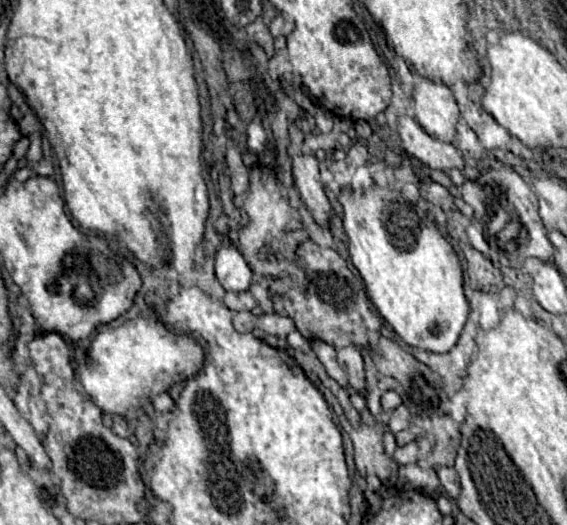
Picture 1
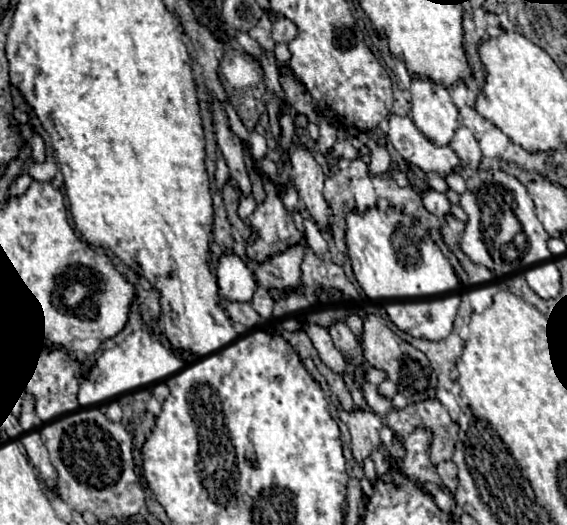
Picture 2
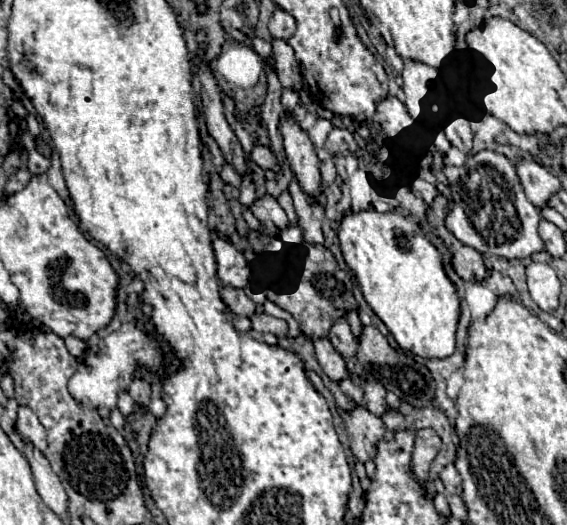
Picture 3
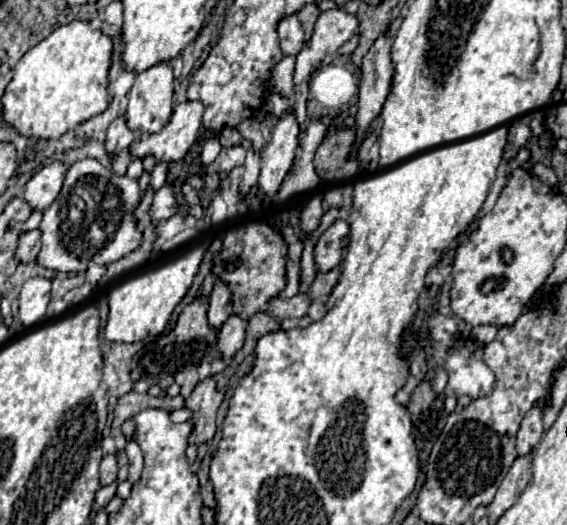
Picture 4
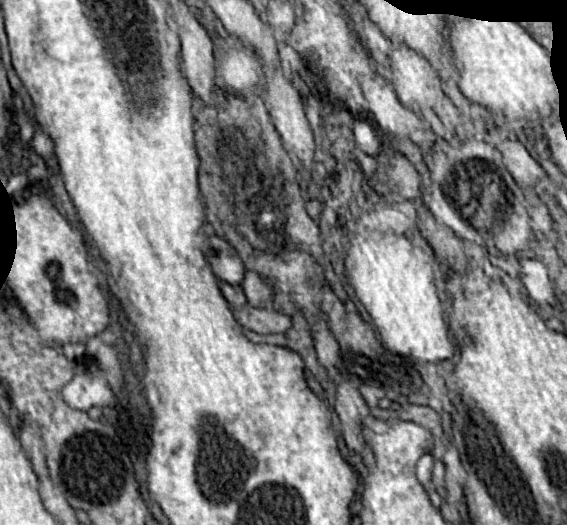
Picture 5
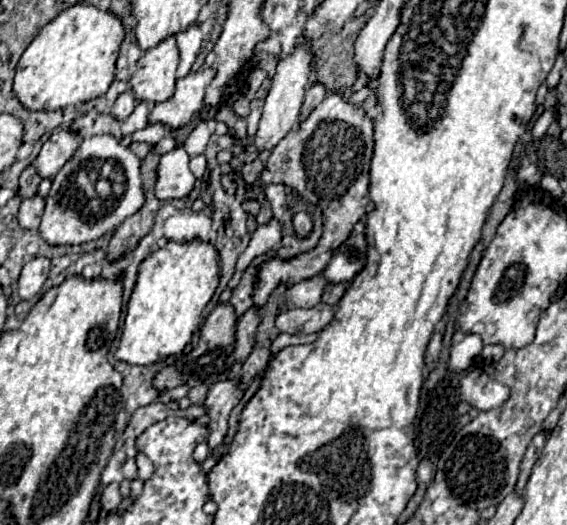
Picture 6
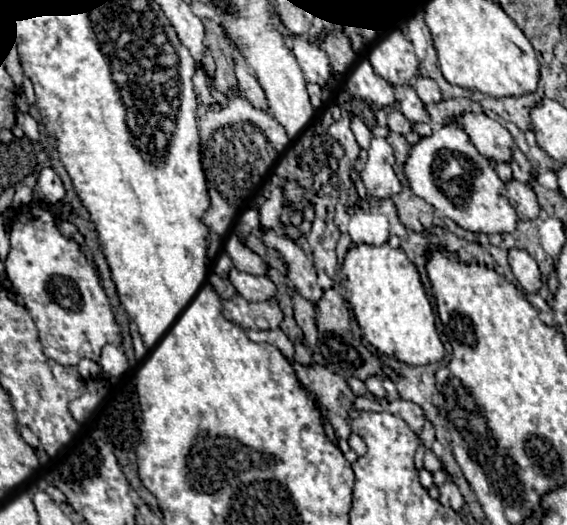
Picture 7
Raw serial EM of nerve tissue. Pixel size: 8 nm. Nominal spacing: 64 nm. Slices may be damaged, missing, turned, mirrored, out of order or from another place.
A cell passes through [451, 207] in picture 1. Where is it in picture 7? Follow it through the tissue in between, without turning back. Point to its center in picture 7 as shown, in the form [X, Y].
[379, 179]

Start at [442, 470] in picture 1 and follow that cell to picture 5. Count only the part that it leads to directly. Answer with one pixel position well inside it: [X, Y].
[456, 492]

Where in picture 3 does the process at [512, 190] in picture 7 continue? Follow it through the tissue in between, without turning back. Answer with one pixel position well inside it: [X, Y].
[555, 244]

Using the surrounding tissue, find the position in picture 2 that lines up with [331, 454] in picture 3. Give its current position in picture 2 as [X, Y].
[329, 447]

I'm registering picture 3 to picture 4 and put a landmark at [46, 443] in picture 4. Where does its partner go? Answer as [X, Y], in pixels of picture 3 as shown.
[514, 457]

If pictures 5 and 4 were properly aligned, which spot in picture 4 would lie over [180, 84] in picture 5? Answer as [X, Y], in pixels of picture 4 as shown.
[393, 101]

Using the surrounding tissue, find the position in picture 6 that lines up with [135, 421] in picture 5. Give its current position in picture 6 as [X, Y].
[431, 421]

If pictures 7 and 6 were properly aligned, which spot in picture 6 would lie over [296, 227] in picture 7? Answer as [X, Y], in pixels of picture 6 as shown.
[261, 235]

